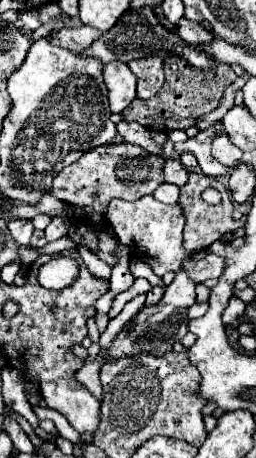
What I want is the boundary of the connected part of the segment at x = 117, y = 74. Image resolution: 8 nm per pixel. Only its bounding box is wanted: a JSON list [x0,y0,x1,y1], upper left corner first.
[103,61,135,113]

